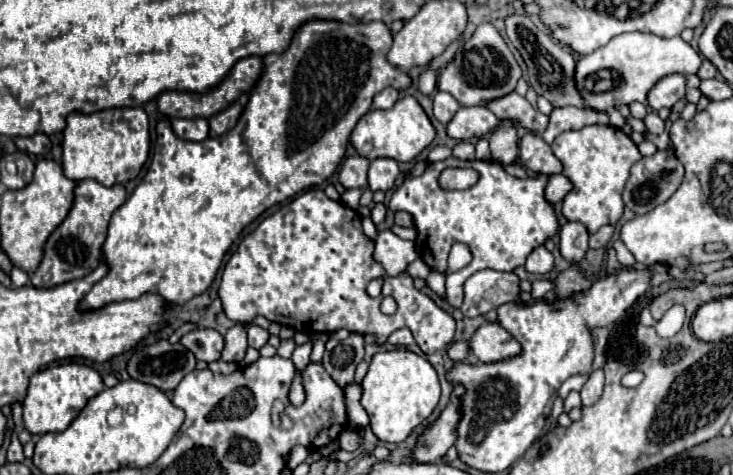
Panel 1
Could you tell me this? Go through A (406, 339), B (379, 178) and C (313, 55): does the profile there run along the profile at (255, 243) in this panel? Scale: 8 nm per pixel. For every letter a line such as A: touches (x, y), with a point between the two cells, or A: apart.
A: touches (402, 328)
B: apart
C: touches (298, 193)

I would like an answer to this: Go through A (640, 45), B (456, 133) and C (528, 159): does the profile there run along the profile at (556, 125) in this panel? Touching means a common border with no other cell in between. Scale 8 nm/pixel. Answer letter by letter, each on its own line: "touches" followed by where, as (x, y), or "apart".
A: touches (596, 110)
B: apart
C: touches (545, 140)

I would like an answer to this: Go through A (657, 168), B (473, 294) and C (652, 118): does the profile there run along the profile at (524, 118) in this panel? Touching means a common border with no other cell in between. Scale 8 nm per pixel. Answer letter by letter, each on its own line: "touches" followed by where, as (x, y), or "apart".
A: apart
B: apart
C: apart

